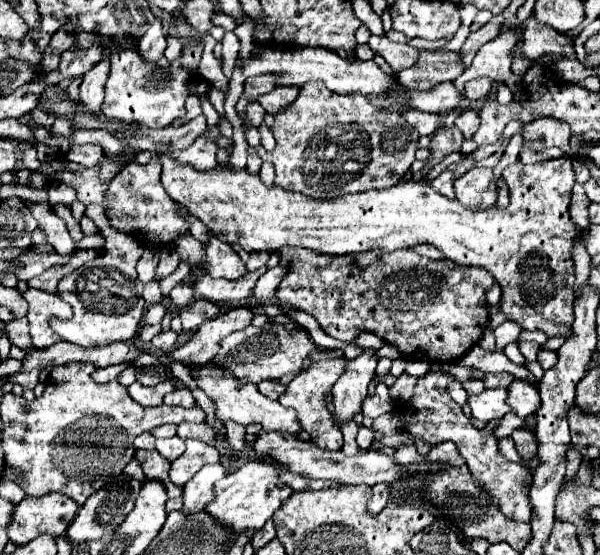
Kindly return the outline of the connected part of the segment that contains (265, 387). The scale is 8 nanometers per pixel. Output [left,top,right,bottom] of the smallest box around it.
[258,381,284,399]

